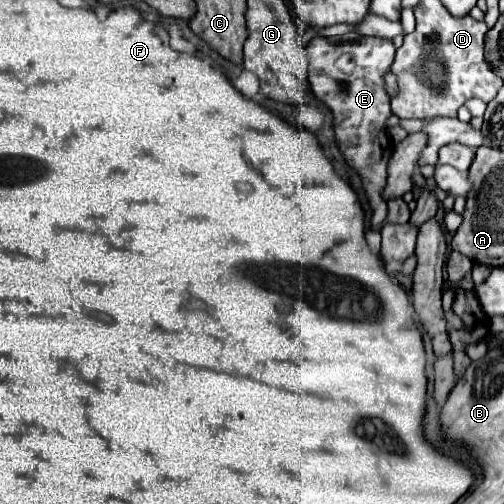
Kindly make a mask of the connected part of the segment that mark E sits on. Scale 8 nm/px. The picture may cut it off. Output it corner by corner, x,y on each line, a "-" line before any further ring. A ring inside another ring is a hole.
315,37
311,39
311,43
307,45
307,59
309,59
309,85
311,91
317,99
321,99
331,111
333,111
333,129
339,141
339,149
345,155
347,163
361,175
365,191
369,195
369,203
373,207
373,217
371,223
373,225
383,225
385,217
387,217
387,203
381,197
381,189
385,187
387,181
387,163
391,159
391,143
385,143
387,139
387,119
393,115
391,111
391,99
385,93
383,87
383,75
389,71
391,63
395,57
395,45
389,39
379,39
379,37
361,37
359,41
351,41
351,43
339,43
339,45
331,45
329,39
325,37
-
343,55
349,55
349,59
353,61
353,71
343,71
343,63
347,61
339,61

